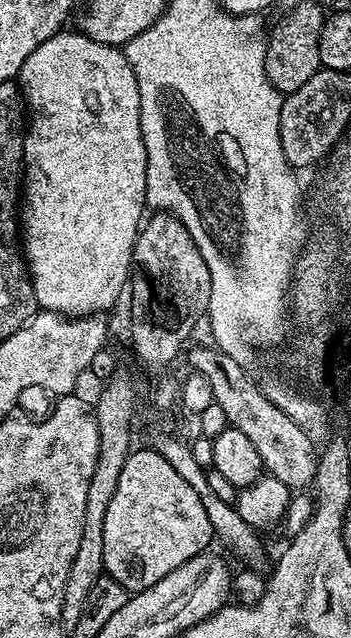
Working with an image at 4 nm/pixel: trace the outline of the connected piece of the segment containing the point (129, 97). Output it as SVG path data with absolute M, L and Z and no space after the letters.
M61 30L60 34L42 41L42 45L38 45L38 49L34 49L30 57L26 57L18 76L23 102L30 112L30 118L26 123L22 168L22 254L26 260L28 275L32 279L37 308L57 311L58 314L69 317L79 317L105 312L106 307L112 307L119 301L120 294L123 291L125 294L129 286L130 272L134 267L132 250L146 215L146 145L140 124L138 81L134 81L134 69L130 69L130 61L126 61L123 50L102 45L86 34L68 30Z

